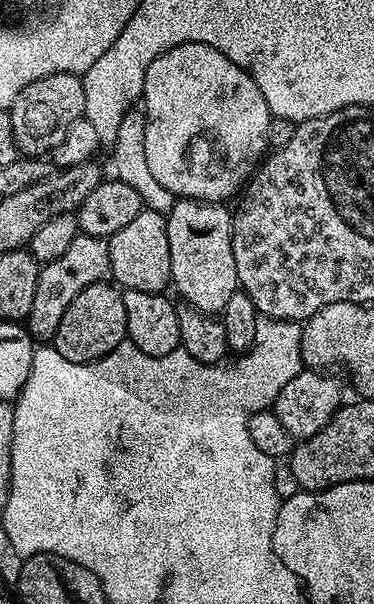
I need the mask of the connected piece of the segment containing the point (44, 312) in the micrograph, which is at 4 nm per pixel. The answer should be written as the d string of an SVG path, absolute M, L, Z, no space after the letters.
M78 234L75 241L63 253L63 257L55 257L55 261L44 264L38 270L35 285L35 302L31 305L31 313L27 320L27 330L34 340L52 340L55 329L59 329L59 321L63 321L63 313L67 313L67 305L87 289L87 285L100 283L110 274L109 245L106 240L90 235Z

